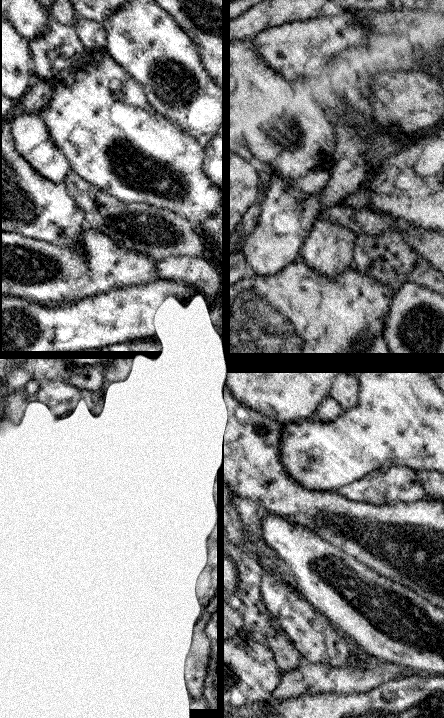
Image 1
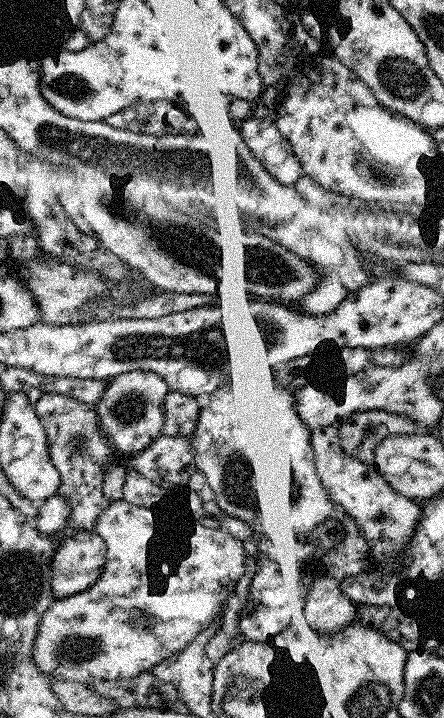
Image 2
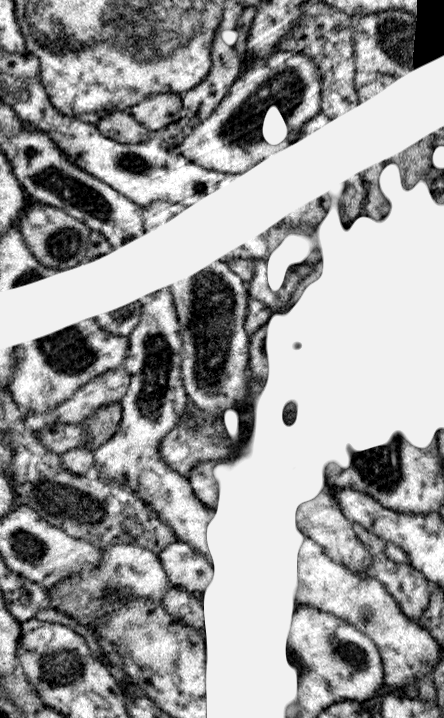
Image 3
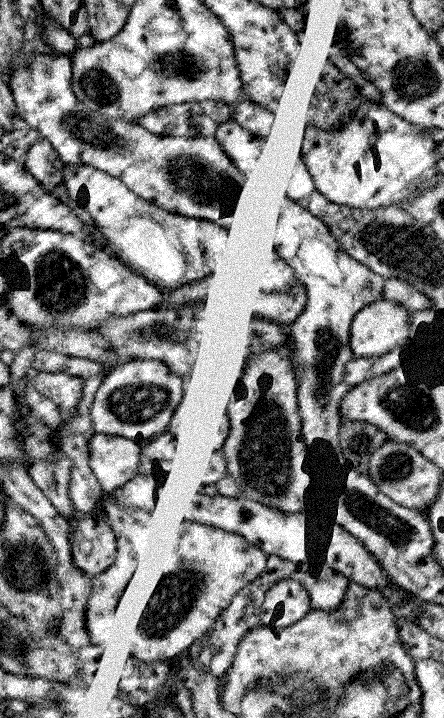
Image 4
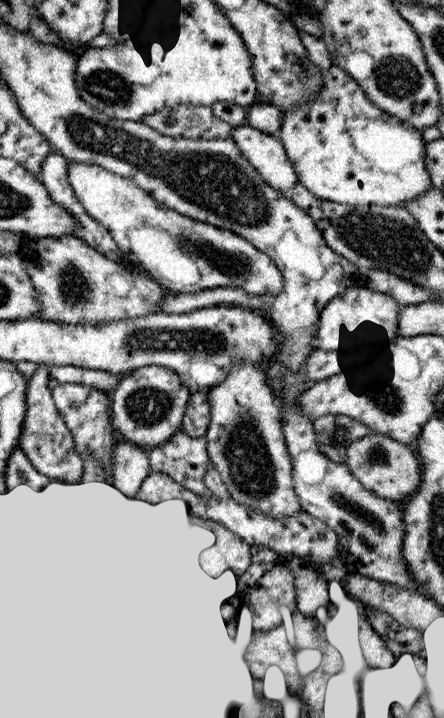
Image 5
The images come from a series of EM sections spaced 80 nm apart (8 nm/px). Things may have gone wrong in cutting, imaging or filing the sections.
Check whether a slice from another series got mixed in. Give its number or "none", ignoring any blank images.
none

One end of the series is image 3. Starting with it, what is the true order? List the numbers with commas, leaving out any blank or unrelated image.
3, 4, 5, 2, 1

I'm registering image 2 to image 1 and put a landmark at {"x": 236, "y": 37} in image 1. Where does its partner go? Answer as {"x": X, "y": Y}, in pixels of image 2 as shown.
{"x": 223, "y": 405}

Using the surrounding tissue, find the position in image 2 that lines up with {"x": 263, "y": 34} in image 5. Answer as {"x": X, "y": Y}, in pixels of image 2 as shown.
{"x": 266, "y": 30}

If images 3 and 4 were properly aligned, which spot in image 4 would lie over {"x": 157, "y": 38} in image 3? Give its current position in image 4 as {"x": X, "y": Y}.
{"x": 286, "y": 677}

